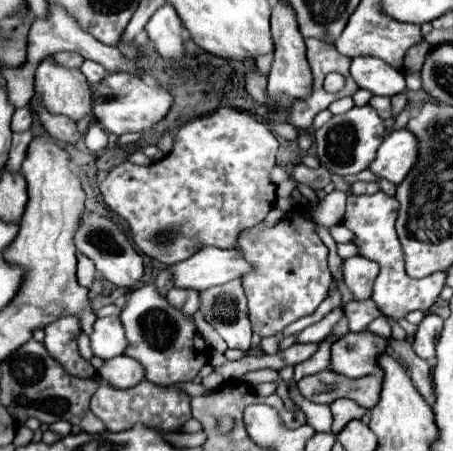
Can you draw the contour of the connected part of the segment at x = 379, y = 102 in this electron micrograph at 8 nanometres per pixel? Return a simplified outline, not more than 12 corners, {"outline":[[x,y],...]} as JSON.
{"outline":[[373,97],[369,105],[377,109],[381,119],[389,119],[391,99],[389,97]]}

